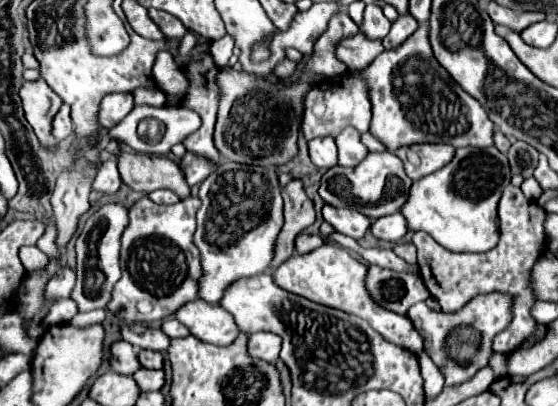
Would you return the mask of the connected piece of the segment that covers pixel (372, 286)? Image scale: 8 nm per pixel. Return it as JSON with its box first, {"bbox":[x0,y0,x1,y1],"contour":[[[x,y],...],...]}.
{"bbox":[366,265,430,315],"contour":[[[370,265],[366,275],[366,291],[384,309],[406,315],[406,311],[430,297],[418,273],[398,273],[380,265]]]}

